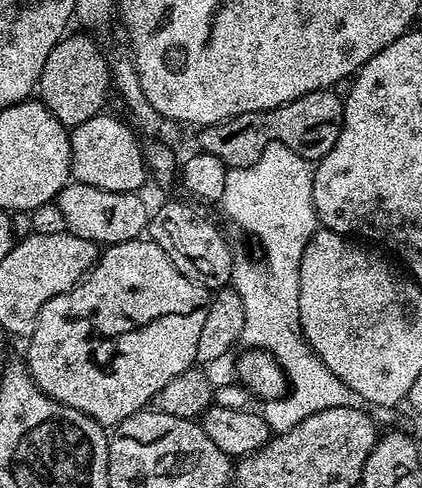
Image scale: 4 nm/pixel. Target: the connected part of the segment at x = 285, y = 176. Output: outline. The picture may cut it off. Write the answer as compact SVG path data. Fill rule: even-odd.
M268 141L256 154L256 160L252 164L246 166L244 169L228 169L226 175L226 187L222 191L222 199L218 203L219 208L224 208L224 213L233 221L236 225L241 225L248 233L253 233L254 236L260 240L260 249L264 252L264 265L255 265L252 261L244 261L235 266L232 270L232 280L230 282L231 288L236 290L236 293L242 299L242 307L246 311L246 323L244 324L244 330L240 336L240 341L245 346L251 347L253 350L264 350L270 356L272 356L277 363L279 363L282 371L287 377L287 388L290 390L284 396L276 400L265 400L262 407L262 416L267 423L269 430L273 434L285 433L290 431L290 427L298 427L298 423L302 423L302 419L310 419L310 415L314 415L318 411L326 411L330 407L346 407L347 405L353 405L355 409L364 409L365 401L362 398L356 396L354 391L350 391L344 383L342 383L336 376L333 375L322 363L320 356L312 352L308 342L304 340L299 328L298 328L298 295L300 294L300 264L302 263L302 255L306 251L306 243L310 243L310 239L316 233L318 228L318 222L316 219L316 208L312 202L312 174L314 172L313 162L302 159L302 155L294 155L294 151L290 151L290 147L286 147L282 143L277 141Z

